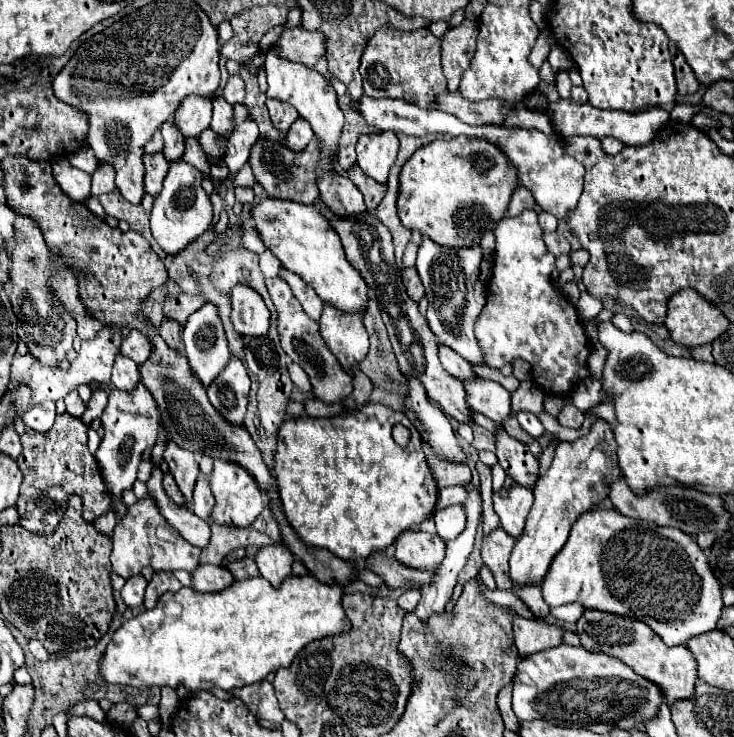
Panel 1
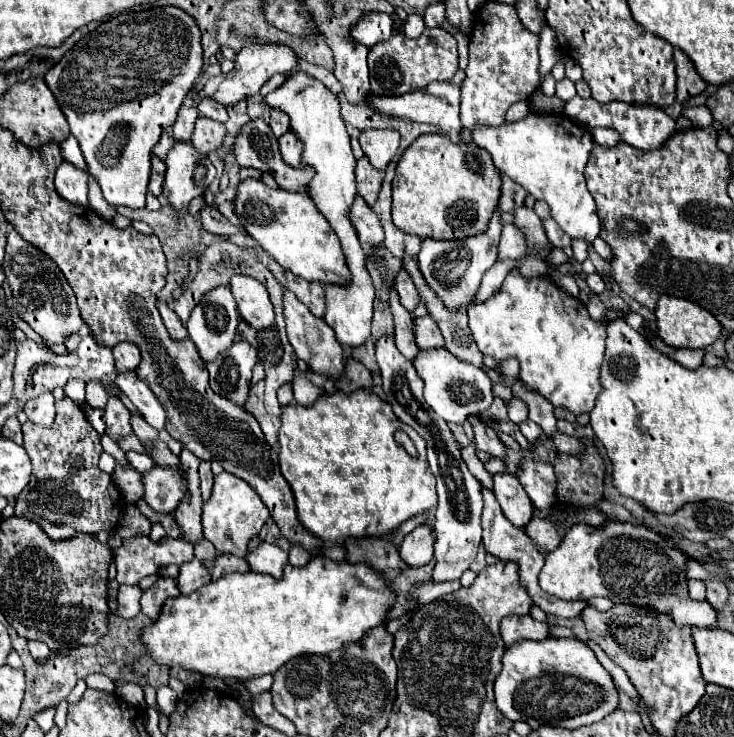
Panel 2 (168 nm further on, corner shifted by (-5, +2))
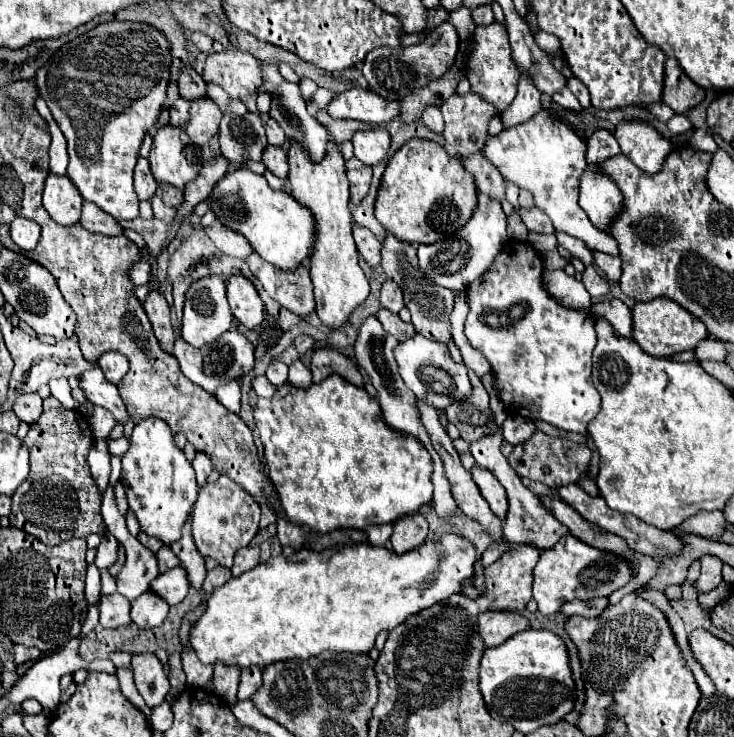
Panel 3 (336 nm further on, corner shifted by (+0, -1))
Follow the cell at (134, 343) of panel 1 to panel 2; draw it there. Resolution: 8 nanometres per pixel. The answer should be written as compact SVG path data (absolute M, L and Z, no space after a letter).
M118 343L114 347L114 359L116 359L116 371L126 371L126 369L136 369L138 363L142 361L140 349L134 347L134 343Z

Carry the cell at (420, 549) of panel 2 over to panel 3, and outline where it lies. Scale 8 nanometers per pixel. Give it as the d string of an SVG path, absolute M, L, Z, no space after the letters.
M421 514L401 516L393 524L391 544L397 554L405 554L417 546L421 546L427 538L427 520Z

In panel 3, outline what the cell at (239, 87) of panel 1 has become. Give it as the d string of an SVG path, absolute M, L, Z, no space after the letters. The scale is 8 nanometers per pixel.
M191 32L191 42L197 46L197 48L201 48L205 54L209 54L211 52L211 44L213 44L213 40L209 38L209 36L205 36L205 34L201 34L201 32Z

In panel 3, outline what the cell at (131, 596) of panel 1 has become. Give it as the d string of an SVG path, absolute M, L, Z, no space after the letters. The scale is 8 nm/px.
M103 594L99 600L99 622L105 628L119 628L131 624L129 618L129 600L121 598L121 594Z

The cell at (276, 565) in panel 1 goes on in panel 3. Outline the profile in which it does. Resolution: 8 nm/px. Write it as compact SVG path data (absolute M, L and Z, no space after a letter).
M259 546L239 548L237 554L235 554L235 562L231 566L231 574L233 574L233 578L237 578L257 564L259 564Z

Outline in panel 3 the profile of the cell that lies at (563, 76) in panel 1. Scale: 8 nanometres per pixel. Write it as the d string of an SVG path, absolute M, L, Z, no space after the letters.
M567 88L567 90L561 90L561 94L555 94L553 100L555 100L559 106L567 108L567 110L575 110L575 112L581 112L581 110L583 110L581 104L579 104L579 100L573 96L573 92L571 92L569 88Z

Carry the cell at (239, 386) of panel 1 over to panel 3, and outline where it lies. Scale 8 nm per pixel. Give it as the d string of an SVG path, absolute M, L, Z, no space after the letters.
M235 328L227 330L225 334L221 334L217 340L213 340L211 344L207 344L203 348L193 348L183 338L177 338L171 354L177 358L181 372L193 384L201 386L209 394L213 394L213 390L217 390L217 386L221 386L225 382L231 382L231 380L235 380L241 374L247 374L253 368L253 364L255 364L253 344L239 330L235 330Z

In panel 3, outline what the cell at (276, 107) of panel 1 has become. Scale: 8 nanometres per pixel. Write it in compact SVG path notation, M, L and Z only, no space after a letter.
M271 118L265 122L265 130L267 130L267 142L271 146L285 146L285 134L281 130L281 126L277 126L277 122L273 122Z

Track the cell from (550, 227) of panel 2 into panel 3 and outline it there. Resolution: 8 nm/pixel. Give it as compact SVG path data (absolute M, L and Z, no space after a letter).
M521 206L519 208L519 216L525 222L527 230L531 230L531 232L545 232L545 234L553 234L555 232L553 224L549 222L549 216L545 212L541 212L537 206L533 206L533 208L523 208Z

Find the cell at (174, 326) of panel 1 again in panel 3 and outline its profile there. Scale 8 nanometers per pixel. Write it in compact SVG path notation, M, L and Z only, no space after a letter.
M151 286L149 290L151 292L143 300L143 308L145 308L145 312L147 312L149 320L151 320L151 326L153 326L153 332L157 336L157 340L159 340L159 346L165 352L171 352L173 350L173 342L175 342L175 334L173 334L171 320L169 320L167 300L163 298L163 294L159 294L157 286Z

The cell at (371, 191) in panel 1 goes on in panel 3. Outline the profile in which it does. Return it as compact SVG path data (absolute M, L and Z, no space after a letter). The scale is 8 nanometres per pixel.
M351 158L345 162L345 174L349 180L349 192L351 192L351 204L359 204L361 198L365 198L369 184L371 184L371 166L365 166L363 162L357 162L357 158Z

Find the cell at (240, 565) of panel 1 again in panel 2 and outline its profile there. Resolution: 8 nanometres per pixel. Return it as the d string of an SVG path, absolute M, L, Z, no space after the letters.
M224 553L224 555L218 555L216 557L216 565L212 569L212 581L228 575L228 573L246 573L250 571L250 565L244 557L236 557L236 555L230 555L230 553Z

